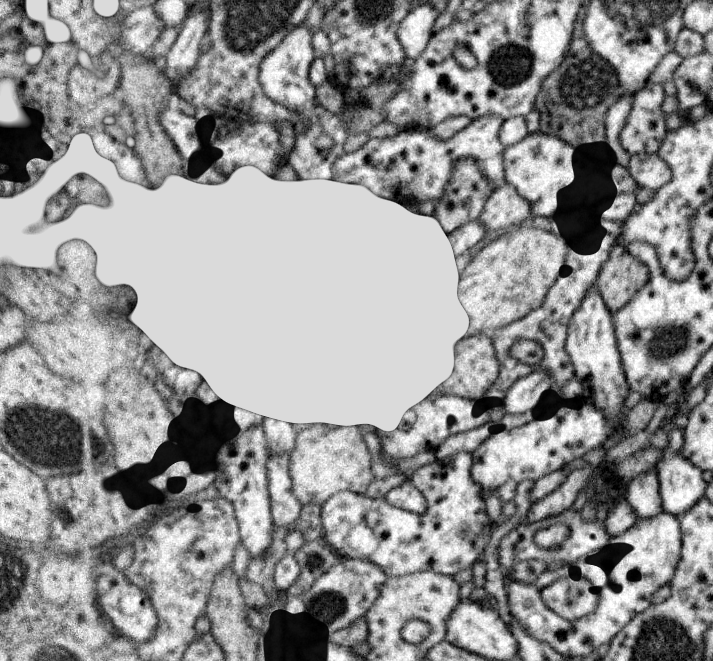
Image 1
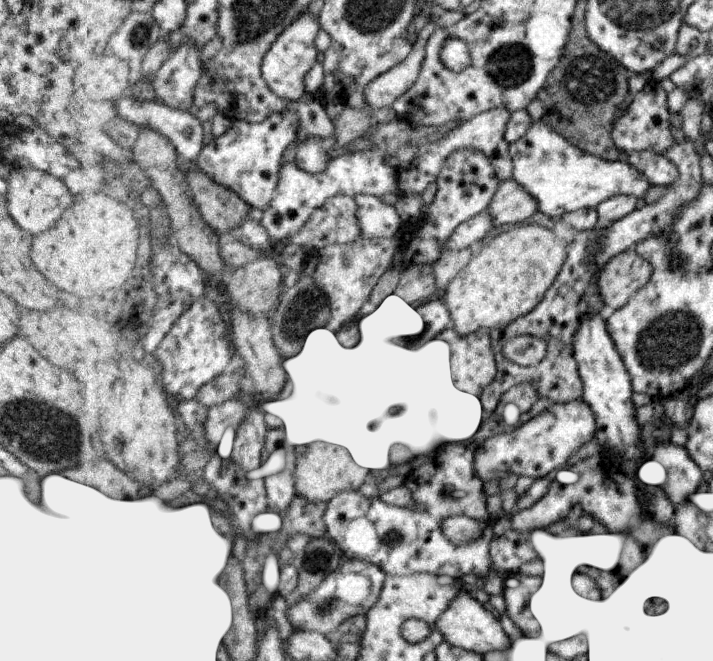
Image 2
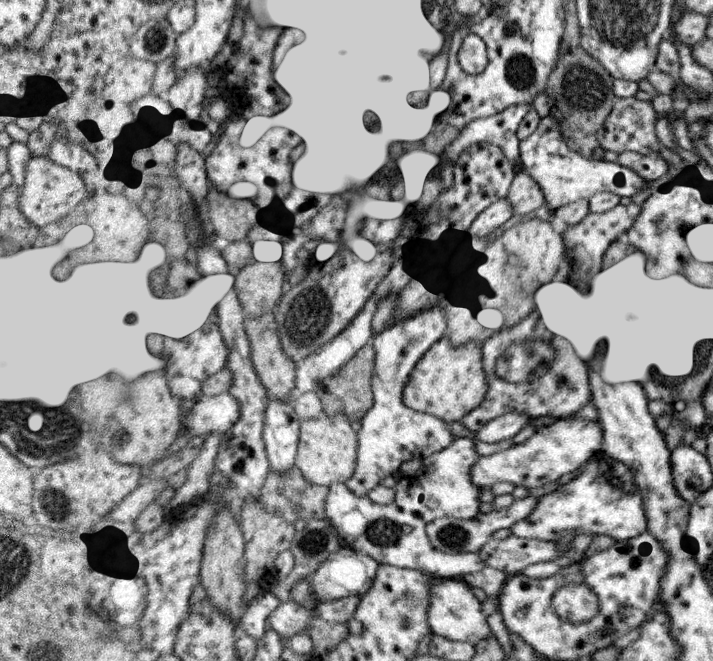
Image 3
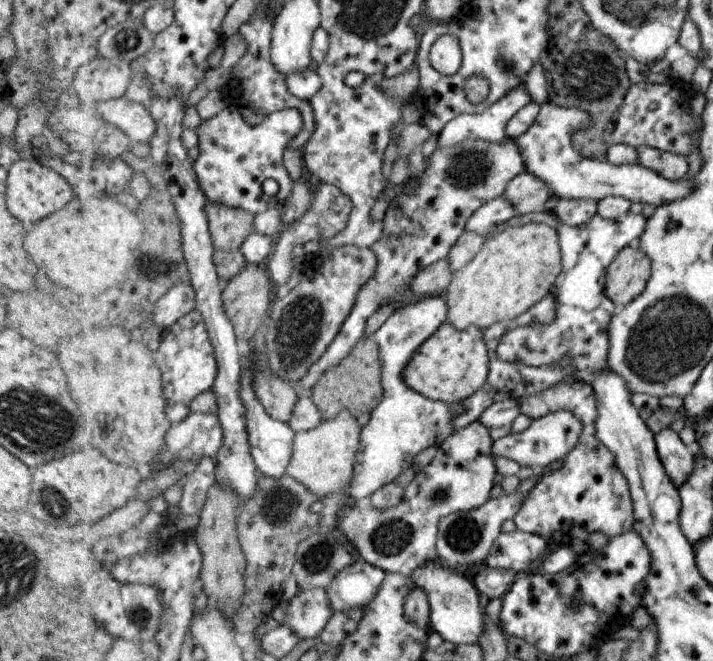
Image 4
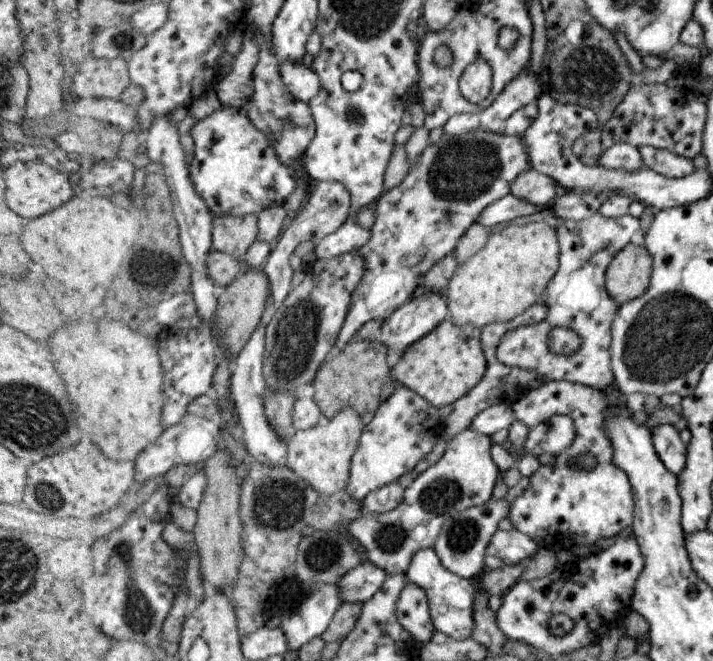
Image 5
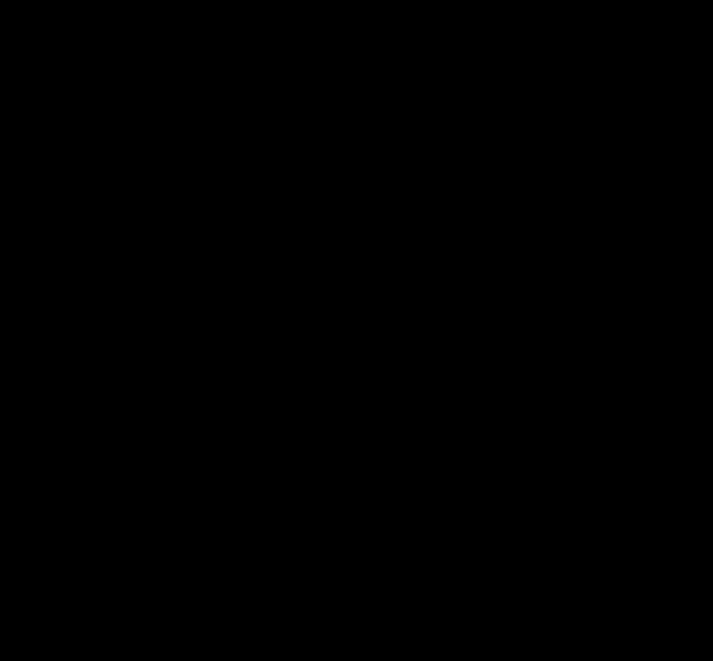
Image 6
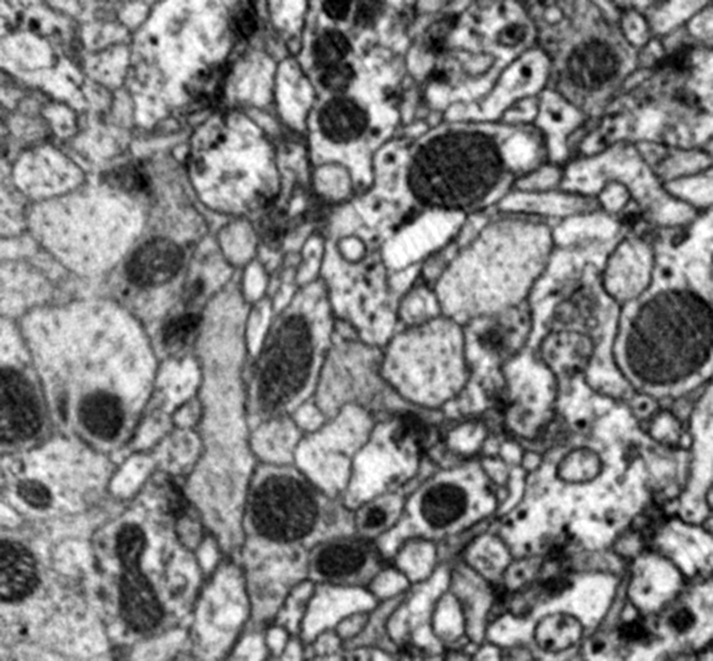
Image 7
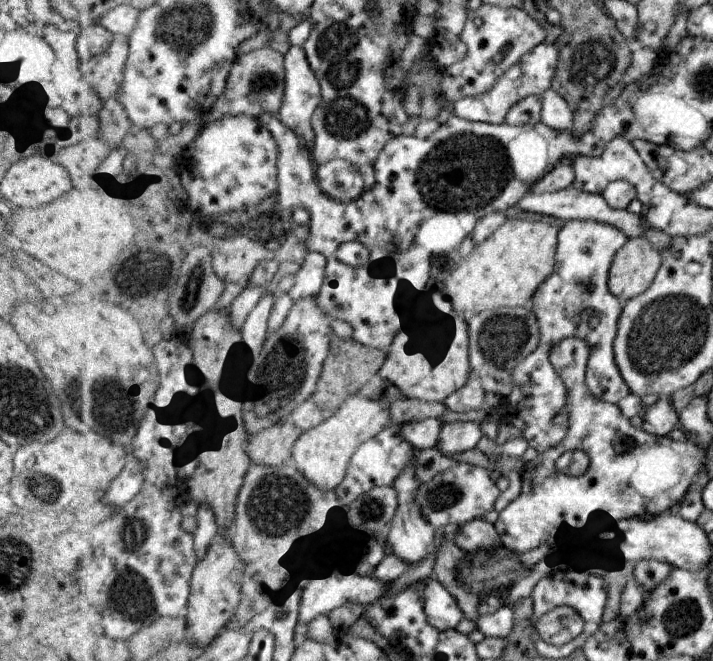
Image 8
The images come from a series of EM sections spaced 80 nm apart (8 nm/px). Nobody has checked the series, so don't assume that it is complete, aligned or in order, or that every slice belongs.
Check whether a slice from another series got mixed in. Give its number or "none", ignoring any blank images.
none

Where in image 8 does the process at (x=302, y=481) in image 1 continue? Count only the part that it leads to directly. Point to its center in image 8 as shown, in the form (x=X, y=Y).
(x=325, y=455)

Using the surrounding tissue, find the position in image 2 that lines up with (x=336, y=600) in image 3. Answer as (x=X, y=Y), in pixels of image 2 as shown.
(x=341, y=618)

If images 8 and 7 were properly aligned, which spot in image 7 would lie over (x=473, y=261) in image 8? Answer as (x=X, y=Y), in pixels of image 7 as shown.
(x=462, y=259)

